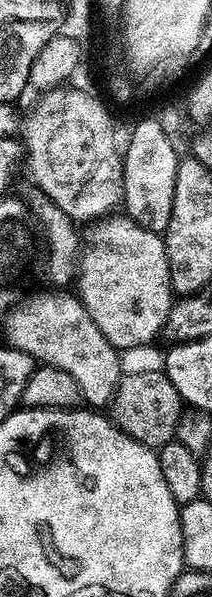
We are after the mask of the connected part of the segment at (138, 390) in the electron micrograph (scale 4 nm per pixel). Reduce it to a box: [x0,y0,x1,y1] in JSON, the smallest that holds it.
[110,370,183,449]

